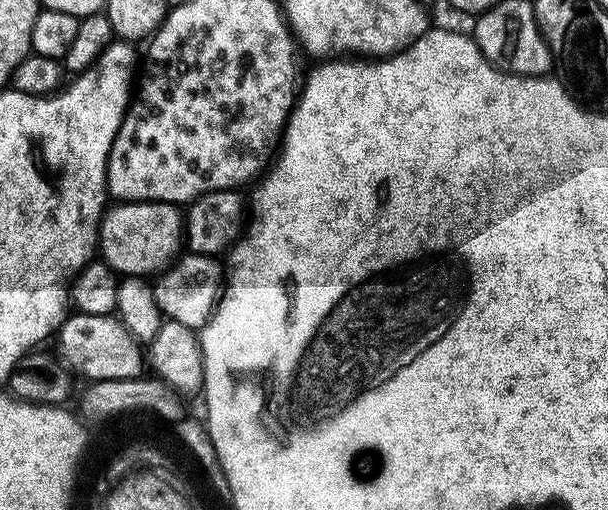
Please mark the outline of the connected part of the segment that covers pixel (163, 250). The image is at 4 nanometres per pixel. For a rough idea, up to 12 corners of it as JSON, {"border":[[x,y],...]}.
{"border":[[125,202],[100,224],[120,276],[163,271],[182,250],[171,202]]}

